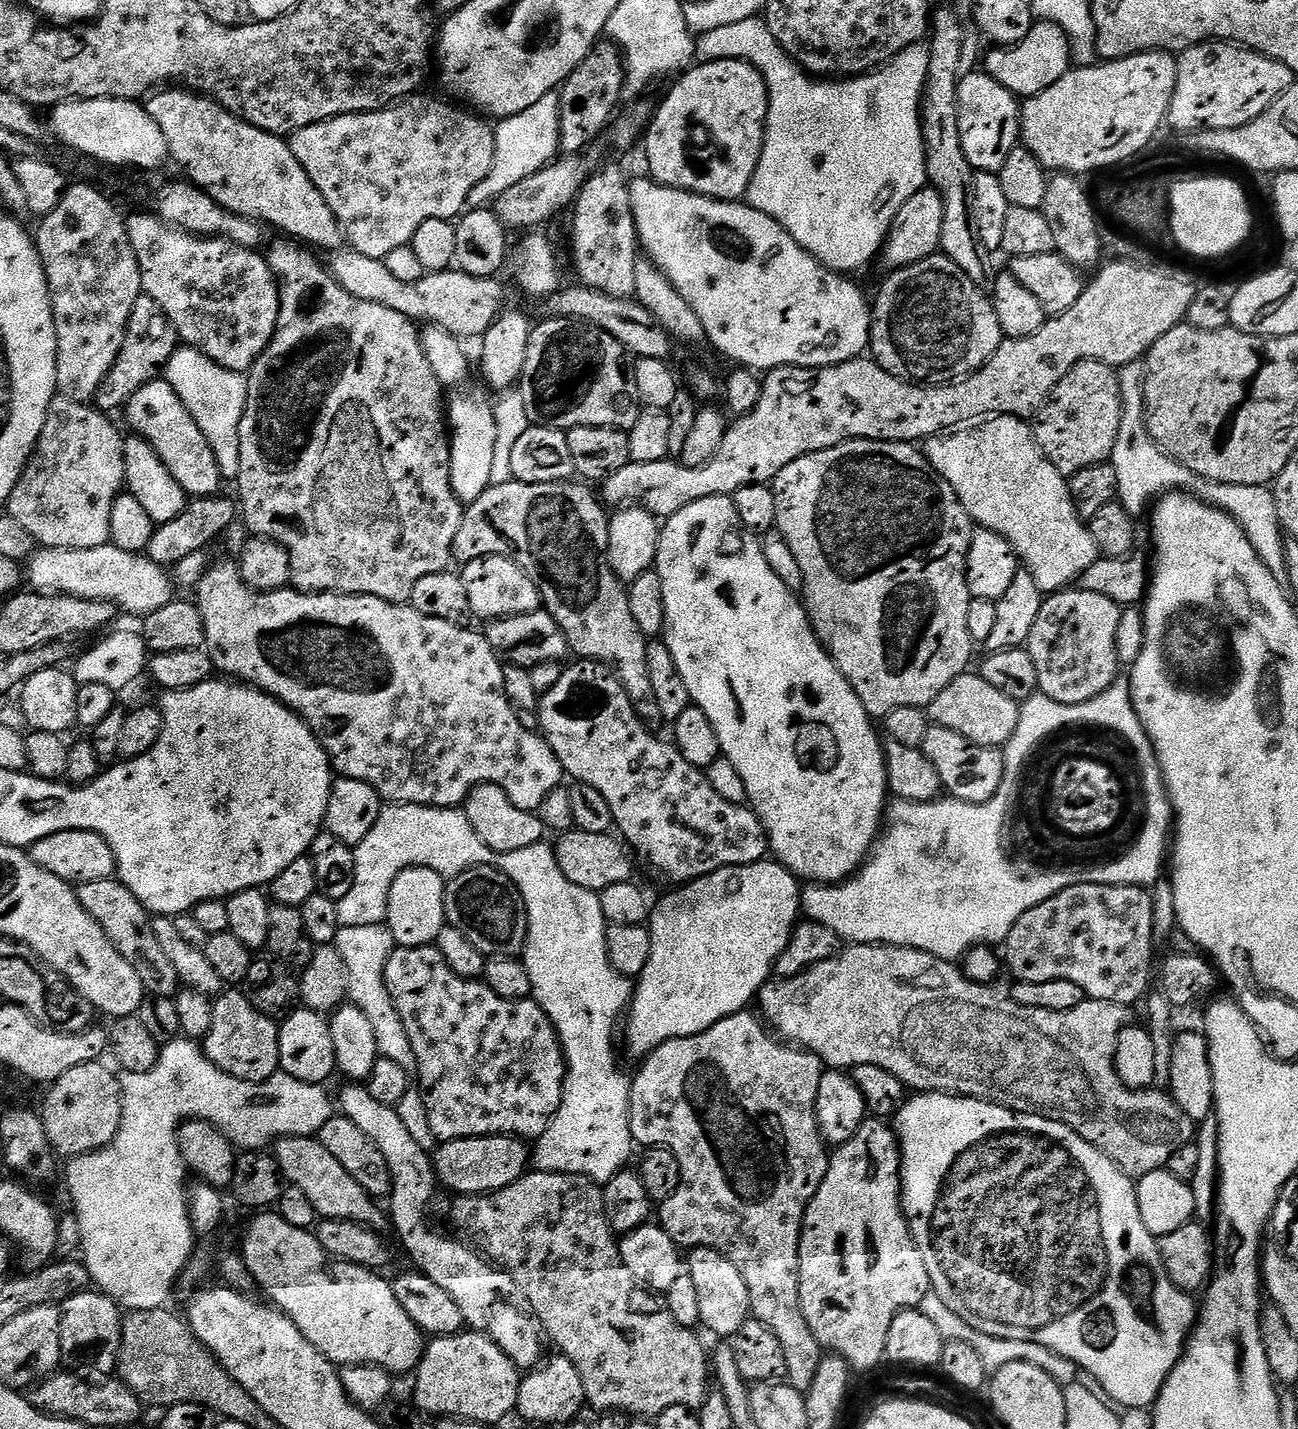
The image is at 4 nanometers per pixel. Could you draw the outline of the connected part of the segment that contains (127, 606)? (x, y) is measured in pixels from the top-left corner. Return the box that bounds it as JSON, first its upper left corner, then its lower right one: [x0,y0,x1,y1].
[26,542,174,618]

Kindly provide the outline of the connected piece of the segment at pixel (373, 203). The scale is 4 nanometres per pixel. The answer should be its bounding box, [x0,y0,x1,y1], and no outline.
[290,95,496,261]

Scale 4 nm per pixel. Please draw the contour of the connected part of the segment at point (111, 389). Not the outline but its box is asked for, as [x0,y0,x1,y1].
[95,295,178,414]

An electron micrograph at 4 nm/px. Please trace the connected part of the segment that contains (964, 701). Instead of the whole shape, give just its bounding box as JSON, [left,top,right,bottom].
[927,674,1020,749]

